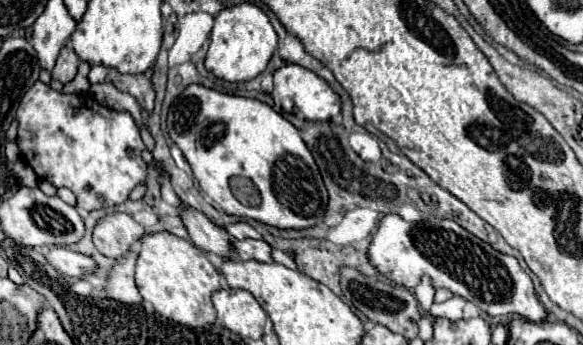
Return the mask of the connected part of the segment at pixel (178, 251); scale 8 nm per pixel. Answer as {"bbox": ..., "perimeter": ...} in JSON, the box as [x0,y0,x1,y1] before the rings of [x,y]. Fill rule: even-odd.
{"bbox":[136,231,220,327],"perimeter":[[[168,231],[144,235],[140,239],[140,253],[136,261],[136,287],[162,317],[174,323],[204,327],[216,321],[216,309],[210,295],[220,287],[220,271],[214,269],[206,253],[188,239],[180,239]]]}

